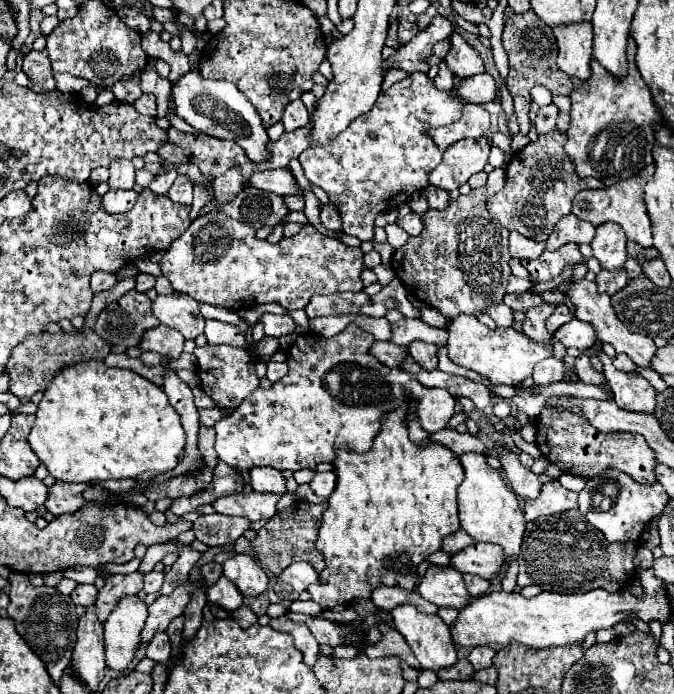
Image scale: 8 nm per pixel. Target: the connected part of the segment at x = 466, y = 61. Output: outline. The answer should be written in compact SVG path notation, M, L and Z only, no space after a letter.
M454 33L450 37L450 43L452 43L452 49L446 55L446 65L456 77L468 79L468 77L484 71L484 63L480 59L480 55L458 33Z

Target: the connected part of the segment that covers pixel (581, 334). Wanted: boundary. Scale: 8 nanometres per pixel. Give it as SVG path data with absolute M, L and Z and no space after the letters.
M572 319L570 323L562 325L554 337L568 349L568 347L574 347L574 349L588 349L594 345L596 341L596 333L594 329L584 323L584 321L578 321L578 319Z

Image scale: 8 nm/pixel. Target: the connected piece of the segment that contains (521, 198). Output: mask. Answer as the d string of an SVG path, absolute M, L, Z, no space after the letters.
M552 131L542 137L538 135L538 139L528 143L522 151L512 153L512 161L506 167L504 189L490 197L488 203L488 211L496 215L508 231L518 231L534 241L546 241L558 219L570 215L574 195L588 189L588 179L578 179L578 175L574 175L574 165L564 151L564 143L566 135Z

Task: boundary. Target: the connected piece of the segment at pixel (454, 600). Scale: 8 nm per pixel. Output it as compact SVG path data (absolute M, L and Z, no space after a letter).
M430 565L424 579L418 585L418 593L438 605L438 607L452 607L452 609L464 609L472 597L462 581L462 573L454 571L454 567L438 567Z

